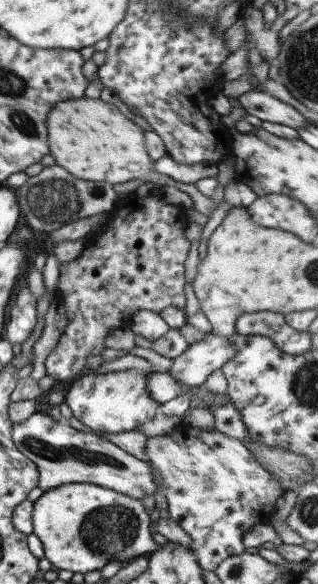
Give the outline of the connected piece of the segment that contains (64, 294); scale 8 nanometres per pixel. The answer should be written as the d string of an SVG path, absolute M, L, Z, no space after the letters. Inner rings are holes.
M146 195L145 197L132 197L132 202L124 204L124 207L121 210L118 210L116 217L110 224L102 226L98 232L92 235L91 239L84 245L80 254L74 258L73 261L62 263L59 266L59 275L57 277L58 283L54 289L55 301L62 304L62 307L64 307L64 313L66 313L66 321L68 321L68 324L66 324L66 328L64 328L64 332L62 332L62 336L60 336L57 344L54 345L54 348L48 353L48 356L46 356L44 362L46 375L51 377L54 381L64 380L70 382L71 380L78 378L78 376L87 371L84 367L86 358L89 356L99 356L100 351L105 348L104 337L110 334L110 331L112 330L126 330L127 327L130 327L130 317L132 317L136 311L150 310L150 312L160 313L160 311L165 310L168 306L174 306L174 308L184 311L185 298L182 286L184 286L185 283L184 260L186 260L189 246L189 241L184 237L184 229L189 223L190 220L186 215L186 211L180 206L177 207L176 205L165 203L163 199L158 199L157 197L151 197L149 195Z

